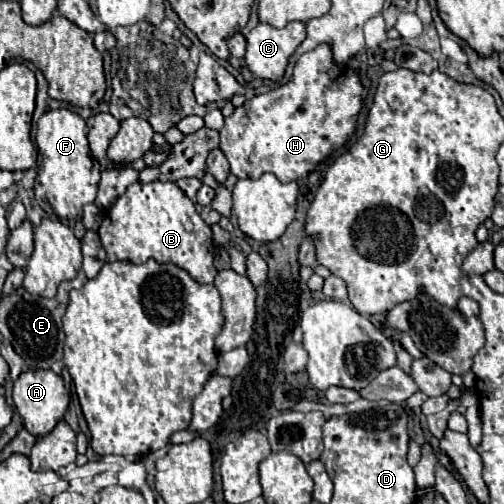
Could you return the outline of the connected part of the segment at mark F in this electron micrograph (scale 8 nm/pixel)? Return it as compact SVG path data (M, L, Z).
M68 108L48 110L38 120L36 146L42 158L42 164L34 182L36 202L46 214L54 212L58 218L82 216L82 206L94 202L98 182L100 182L100 164L90 152L86 122L82 120L80 114Z

